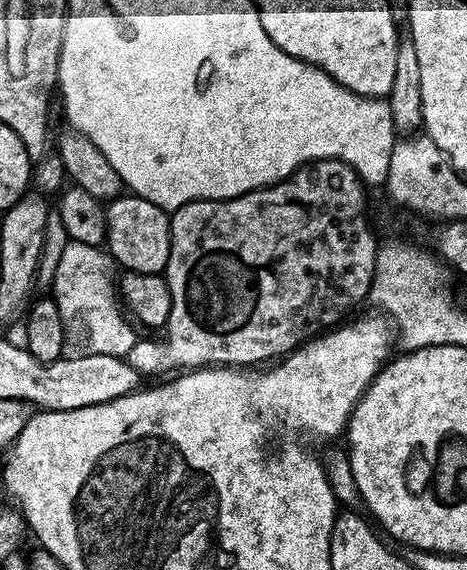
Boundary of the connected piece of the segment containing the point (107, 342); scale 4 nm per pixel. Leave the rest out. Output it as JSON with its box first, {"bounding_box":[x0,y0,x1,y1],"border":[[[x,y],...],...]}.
{"bounding_box":[50,240,138,359],"border":[[[68,240],[63,246],[58,266],[55,267],[50,290],[54,292],[52,293],[52,299],[58,306],[58,310],[61,311],[64,322],[69,325],[74,323],[82,324],[89,351],[110,354],[111,357],[123,359],[138,343],[138,336],[136,336],[133,328],[124,318],[125,313],[118,297],[114,276],[112,280],[110,274],[110,266],[112,267],[111,259],[101,247],[90,243],[78,242],[77,240]]]}

